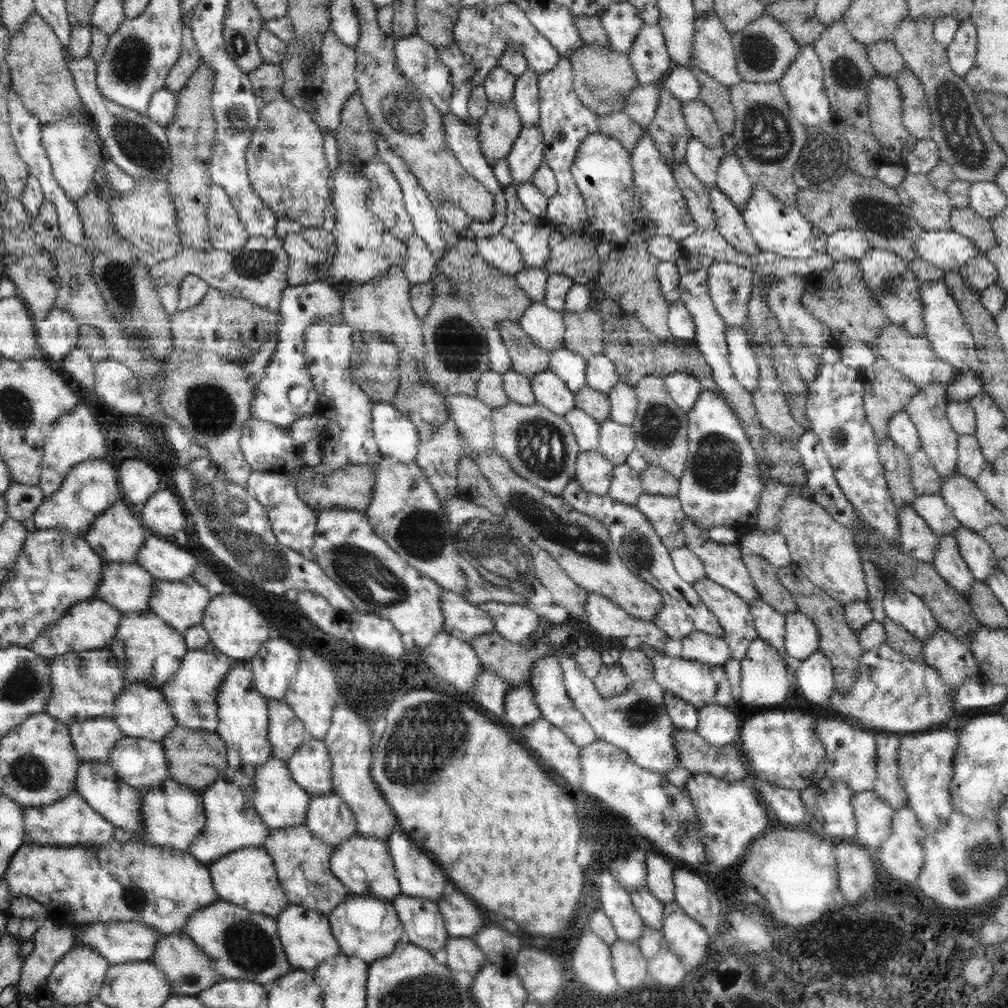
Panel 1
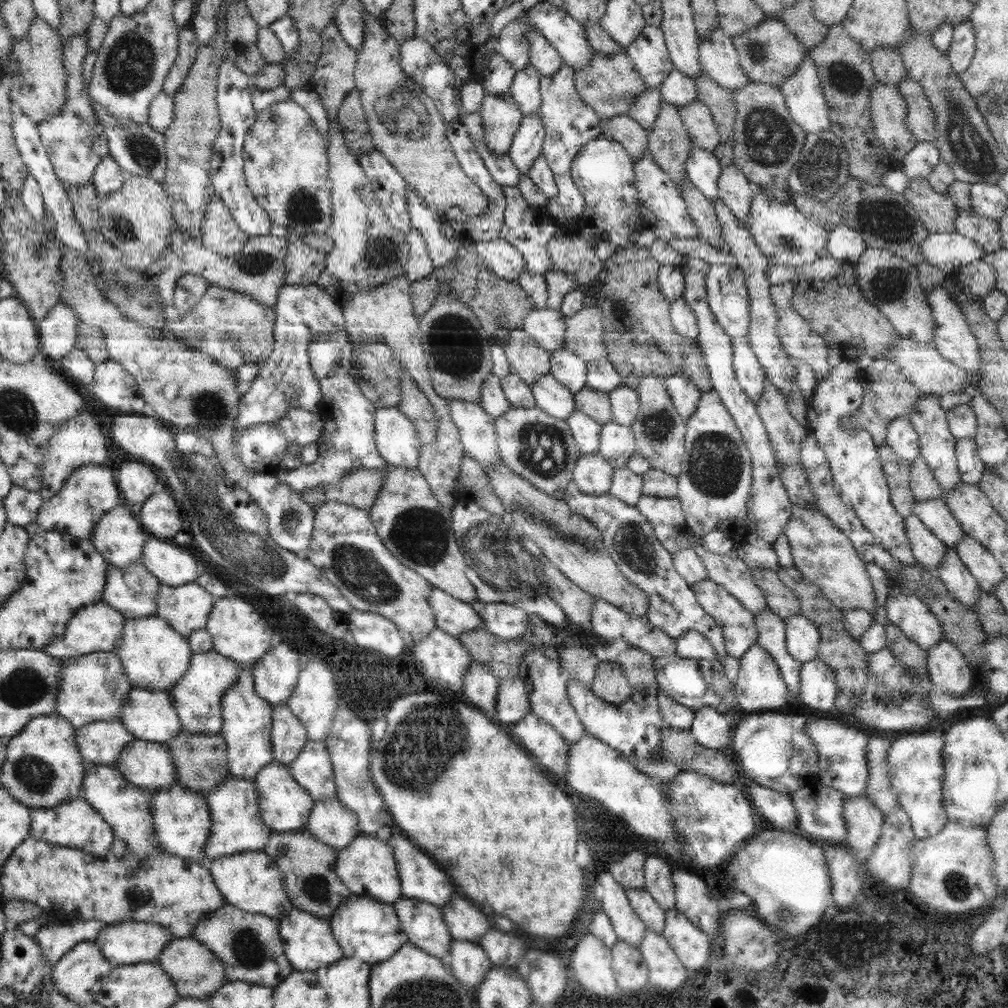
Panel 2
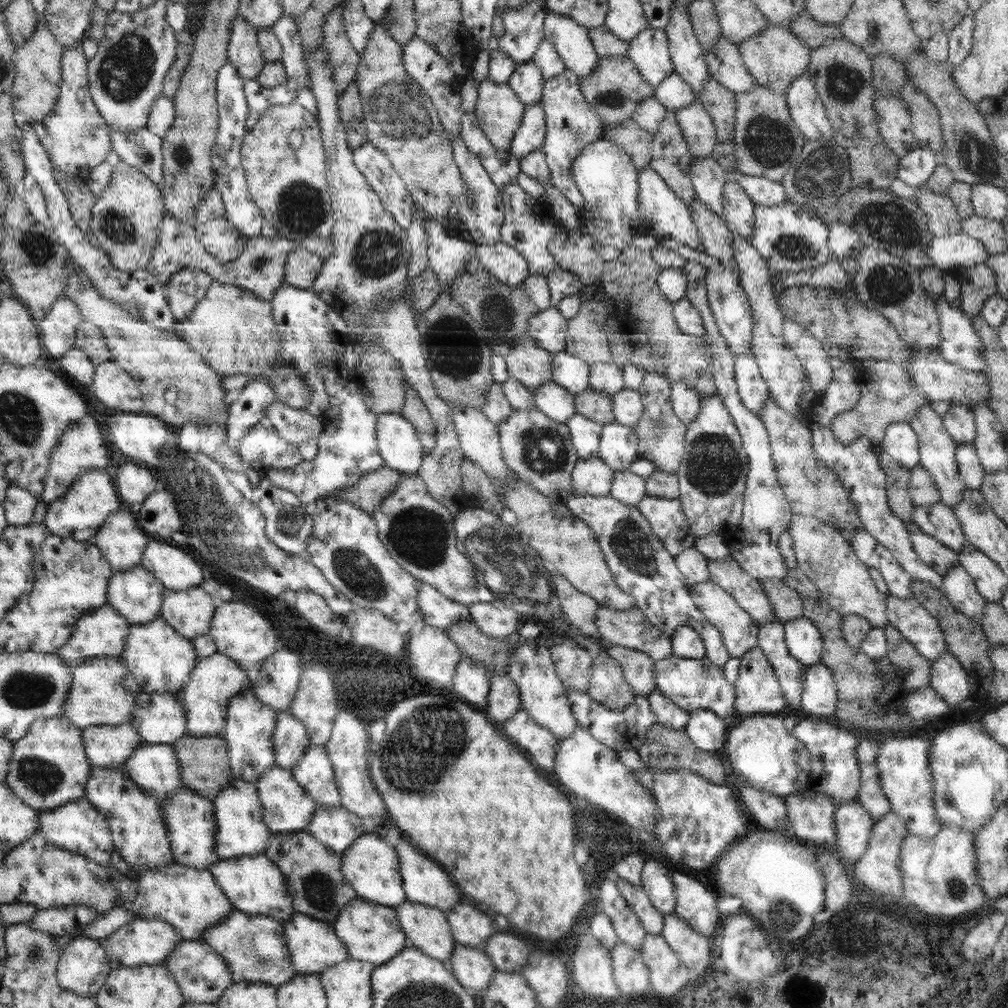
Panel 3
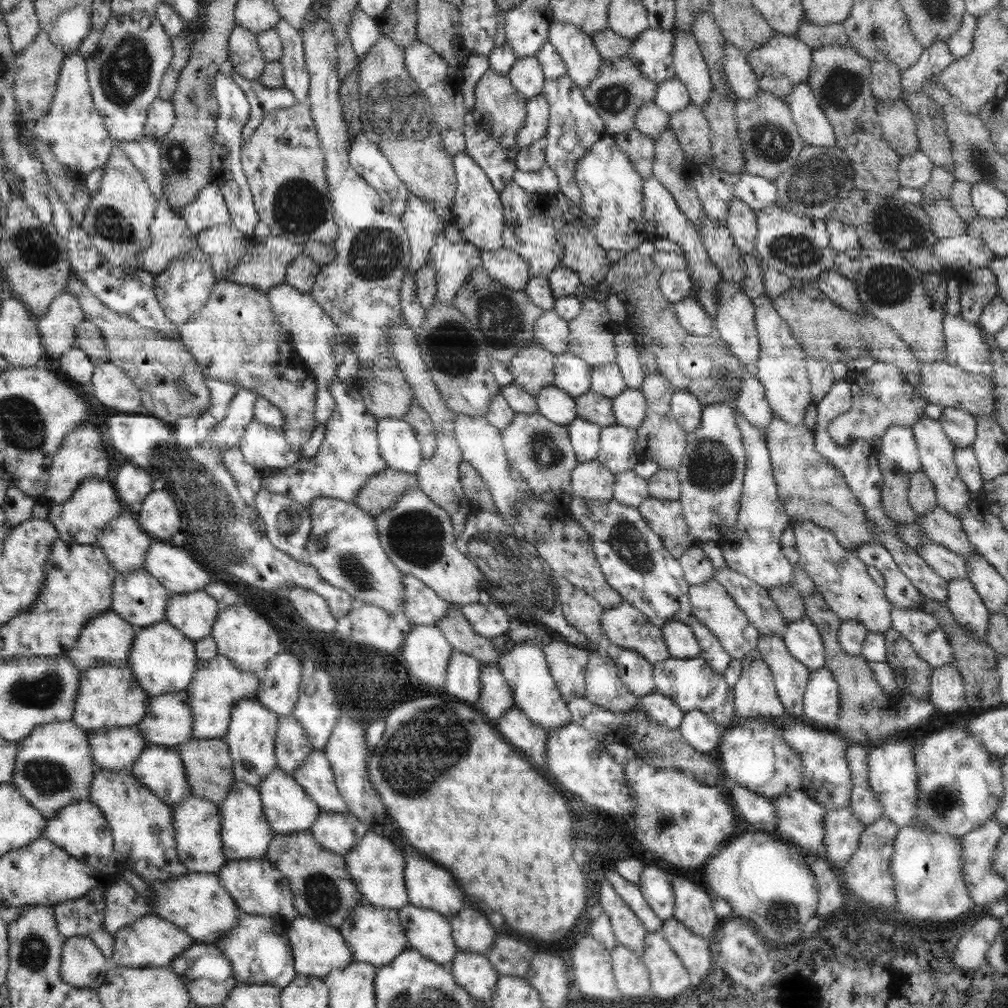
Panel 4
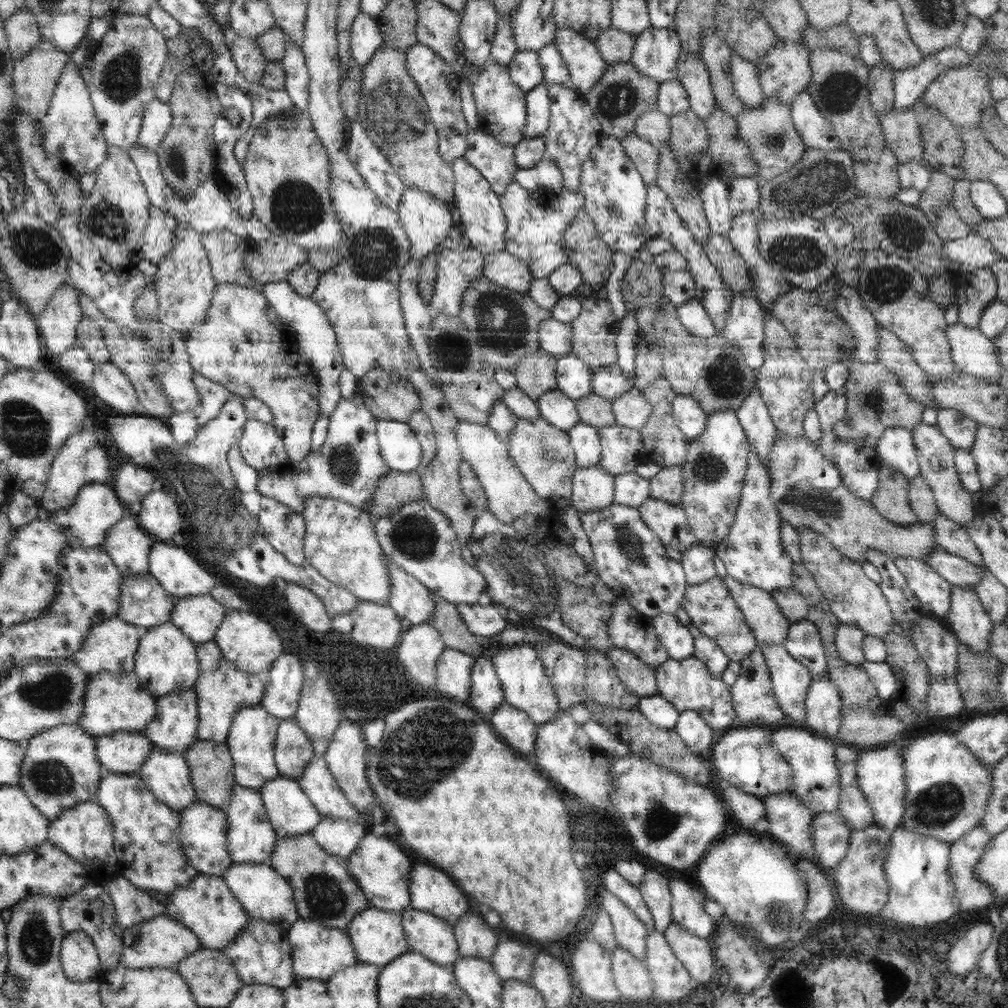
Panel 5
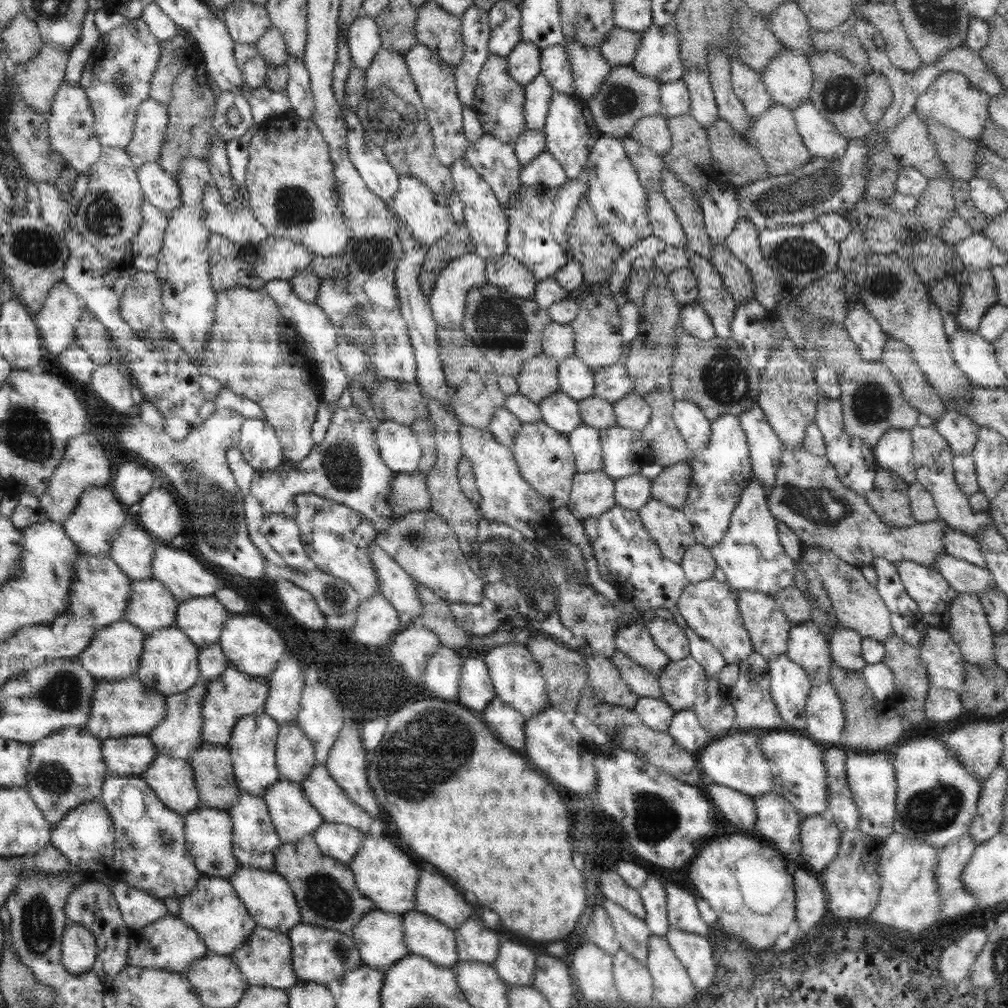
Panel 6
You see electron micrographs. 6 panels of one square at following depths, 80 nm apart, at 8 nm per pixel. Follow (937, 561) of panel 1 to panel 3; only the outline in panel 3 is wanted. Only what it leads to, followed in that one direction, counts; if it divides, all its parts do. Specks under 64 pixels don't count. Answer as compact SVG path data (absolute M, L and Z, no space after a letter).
M955 562L942 578L942 590L952 603L952 607L981 624L985 600L977 591L972 577L964 570L964 567Z

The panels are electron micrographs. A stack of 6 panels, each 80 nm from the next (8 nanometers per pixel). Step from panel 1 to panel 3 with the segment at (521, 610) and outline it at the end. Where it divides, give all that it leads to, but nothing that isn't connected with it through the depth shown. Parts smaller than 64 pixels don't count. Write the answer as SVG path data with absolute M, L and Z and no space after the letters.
M478 602L468 606L469 614L476 626L495 639L506 639L516 632L521 615L505 608L501 603Z

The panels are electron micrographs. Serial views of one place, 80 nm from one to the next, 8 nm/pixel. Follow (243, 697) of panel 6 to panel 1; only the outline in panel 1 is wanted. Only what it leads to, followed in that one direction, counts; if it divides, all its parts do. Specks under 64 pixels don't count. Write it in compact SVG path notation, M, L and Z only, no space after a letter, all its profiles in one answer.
M208 644L200 650L189 650L184 655L178 672L160 689L177 720L177 726L215 732L218 724L216 697L232 661L226 655L222 655L212 644Z

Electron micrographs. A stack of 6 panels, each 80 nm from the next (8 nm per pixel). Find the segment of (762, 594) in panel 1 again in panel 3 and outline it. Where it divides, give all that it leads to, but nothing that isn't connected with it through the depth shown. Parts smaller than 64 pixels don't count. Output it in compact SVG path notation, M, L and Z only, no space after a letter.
M782 579L760 580L775 616L782 622L803 616L800 594Z

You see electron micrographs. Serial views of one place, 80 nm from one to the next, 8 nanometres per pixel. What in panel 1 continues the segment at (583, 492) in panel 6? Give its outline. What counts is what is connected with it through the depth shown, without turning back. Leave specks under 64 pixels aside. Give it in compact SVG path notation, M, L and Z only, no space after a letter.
M599 450L580 451L574 479L586 492L602 496L609 491L614 466Z

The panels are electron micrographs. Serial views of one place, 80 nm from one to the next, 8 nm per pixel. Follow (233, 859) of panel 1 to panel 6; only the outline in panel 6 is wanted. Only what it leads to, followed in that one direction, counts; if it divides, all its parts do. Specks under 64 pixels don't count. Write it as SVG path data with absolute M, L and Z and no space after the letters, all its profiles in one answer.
M238 866L238 871L228 881L256 925L288 934L293 926L301 922L300 909L293 890L279 873L273 870Z

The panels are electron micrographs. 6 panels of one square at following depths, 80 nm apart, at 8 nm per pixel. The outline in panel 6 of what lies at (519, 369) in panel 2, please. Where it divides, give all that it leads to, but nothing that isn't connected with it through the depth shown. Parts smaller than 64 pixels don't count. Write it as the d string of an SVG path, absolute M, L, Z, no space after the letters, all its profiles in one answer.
M545 354L526 360L516 377L519 394L539 405L546 397L559 392L558 366L553 357Z

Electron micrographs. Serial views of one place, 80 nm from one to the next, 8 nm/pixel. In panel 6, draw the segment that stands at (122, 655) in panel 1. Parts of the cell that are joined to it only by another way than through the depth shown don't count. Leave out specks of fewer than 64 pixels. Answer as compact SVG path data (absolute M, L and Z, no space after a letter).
M175 625L146 635L142 654L140 655L139 667L136 675L150 690L159 692L165 696L180 694L188 688L201 681L201 672L199 671L199 647L197 647L178 627Z

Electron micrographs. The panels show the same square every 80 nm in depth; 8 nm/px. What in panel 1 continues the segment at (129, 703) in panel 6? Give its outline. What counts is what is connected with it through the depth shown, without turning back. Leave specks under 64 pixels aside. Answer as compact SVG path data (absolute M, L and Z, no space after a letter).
M109 648L67 652L49 660L51 695L45 712L61 723L70 725L94 718L112 718L115 701L125 689L124 671Z

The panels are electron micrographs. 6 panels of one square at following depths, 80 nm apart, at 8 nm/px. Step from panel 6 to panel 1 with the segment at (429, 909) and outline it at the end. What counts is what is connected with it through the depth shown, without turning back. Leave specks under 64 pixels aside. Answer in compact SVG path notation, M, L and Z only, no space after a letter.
M398 826L387 838L386 845L401 894L438 902L446 888L444 872L424 856L424 852Z

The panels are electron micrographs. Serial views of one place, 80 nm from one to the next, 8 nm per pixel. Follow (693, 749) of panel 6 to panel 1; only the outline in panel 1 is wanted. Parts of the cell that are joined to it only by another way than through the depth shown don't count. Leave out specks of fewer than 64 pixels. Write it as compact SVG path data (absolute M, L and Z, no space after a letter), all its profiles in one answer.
M710 704L697 709L698 724L695 731L712 746L737 744L742 722L730 707Z

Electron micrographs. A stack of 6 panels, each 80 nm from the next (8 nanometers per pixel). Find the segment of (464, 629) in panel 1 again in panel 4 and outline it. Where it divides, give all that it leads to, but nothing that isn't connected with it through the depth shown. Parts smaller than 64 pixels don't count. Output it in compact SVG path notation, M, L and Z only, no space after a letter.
M403 574L405 595L403 598L404 616L413 625L436 625L454 608L454 604L440 598L427 584L416 576Z

